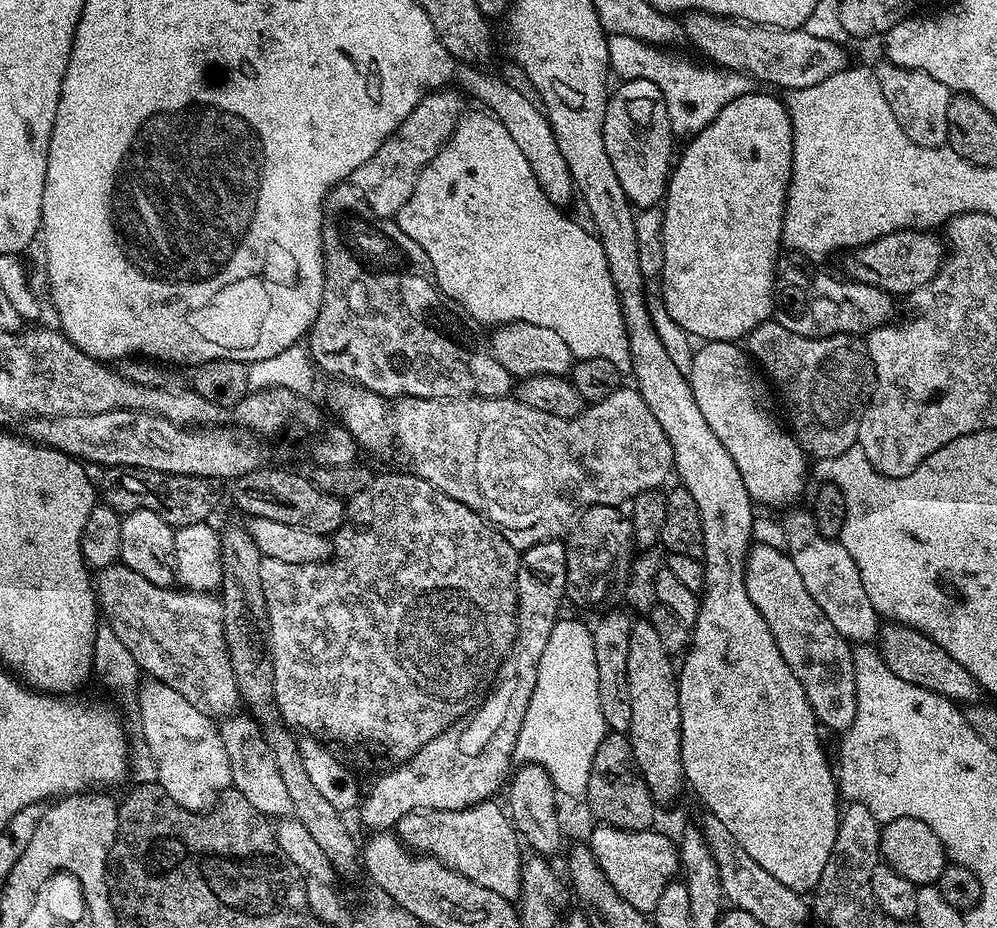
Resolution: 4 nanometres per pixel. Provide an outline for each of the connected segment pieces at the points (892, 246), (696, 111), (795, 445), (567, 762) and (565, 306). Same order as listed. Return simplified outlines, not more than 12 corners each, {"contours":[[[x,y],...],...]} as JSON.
{"contours":[[[932,230],[886,234],[843,257],[843,275],[911,294],[938,274]],[[626,34],[608,37],[621,81],[662,90],[673,137],[697,136],[734,98],[743,72],[703,68]],[[739,343],[693,351],[687,378],[752,501],[784,510],[810,460],[760,408]],[[557,619],[517,765],[587,797],[606,734],[592,628]],[[469,111],[396,225],[481,326],[612,356],[606,254]]]}

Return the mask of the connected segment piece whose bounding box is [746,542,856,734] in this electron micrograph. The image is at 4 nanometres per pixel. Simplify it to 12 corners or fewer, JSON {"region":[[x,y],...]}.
{"region":[[749,547],[746,594],[817,721],[856,717],[854,648],[787,552]]}

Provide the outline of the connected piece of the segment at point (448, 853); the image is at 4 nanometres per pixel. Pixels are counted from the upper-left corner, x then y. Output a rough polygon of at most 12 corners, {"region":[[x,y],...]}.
{"region":[[496,802],[411,812],[405,848],[519,901],[522,844]]}

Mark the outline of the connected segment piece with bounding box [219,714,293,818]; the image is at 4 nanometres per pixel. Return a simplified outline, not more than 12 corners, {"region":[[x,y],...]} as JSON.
{"region":[[259,723],[220,725],[233,789],[266,818],[293,813]]}

